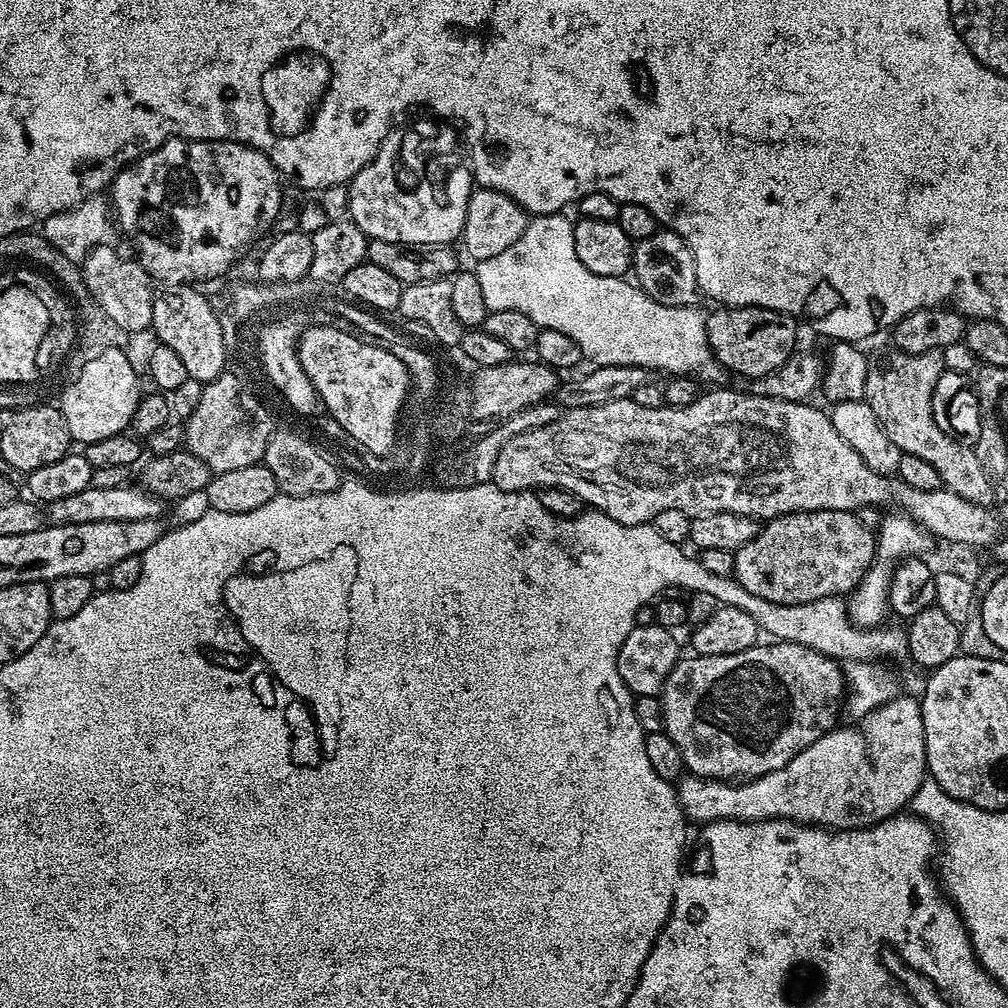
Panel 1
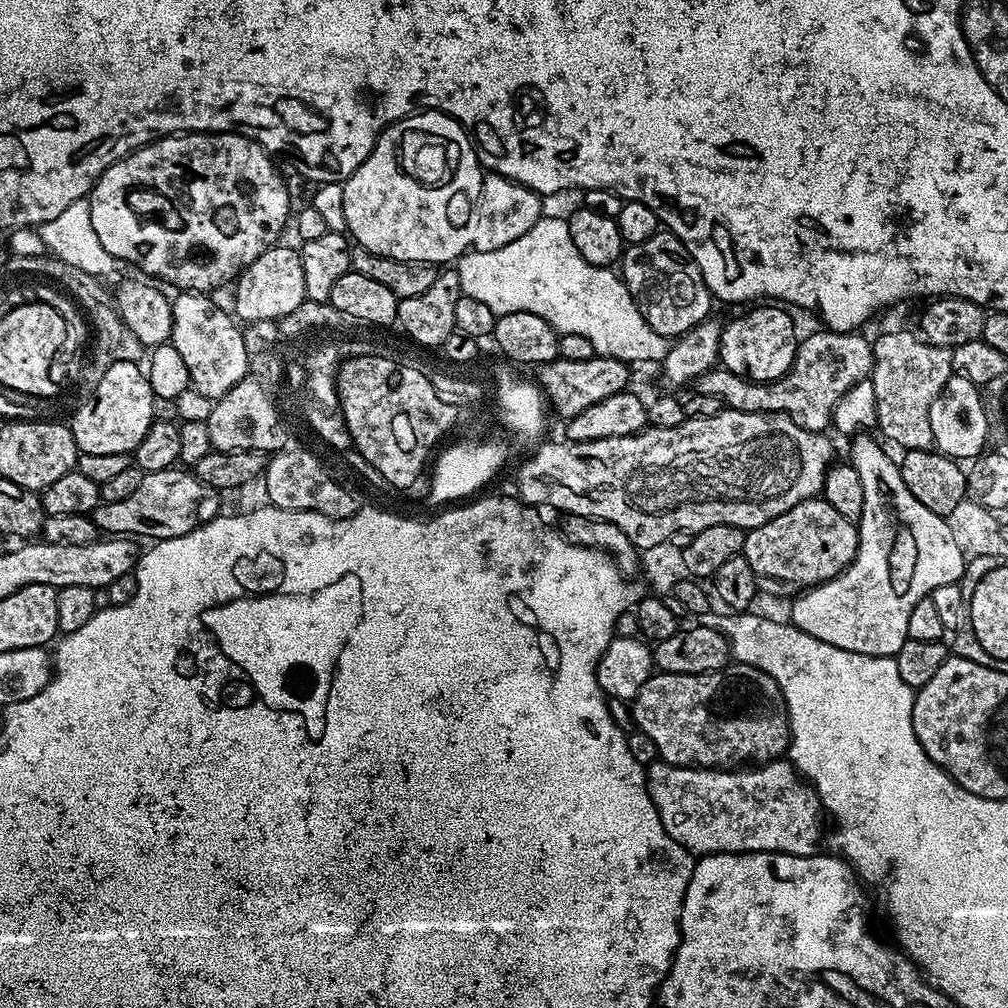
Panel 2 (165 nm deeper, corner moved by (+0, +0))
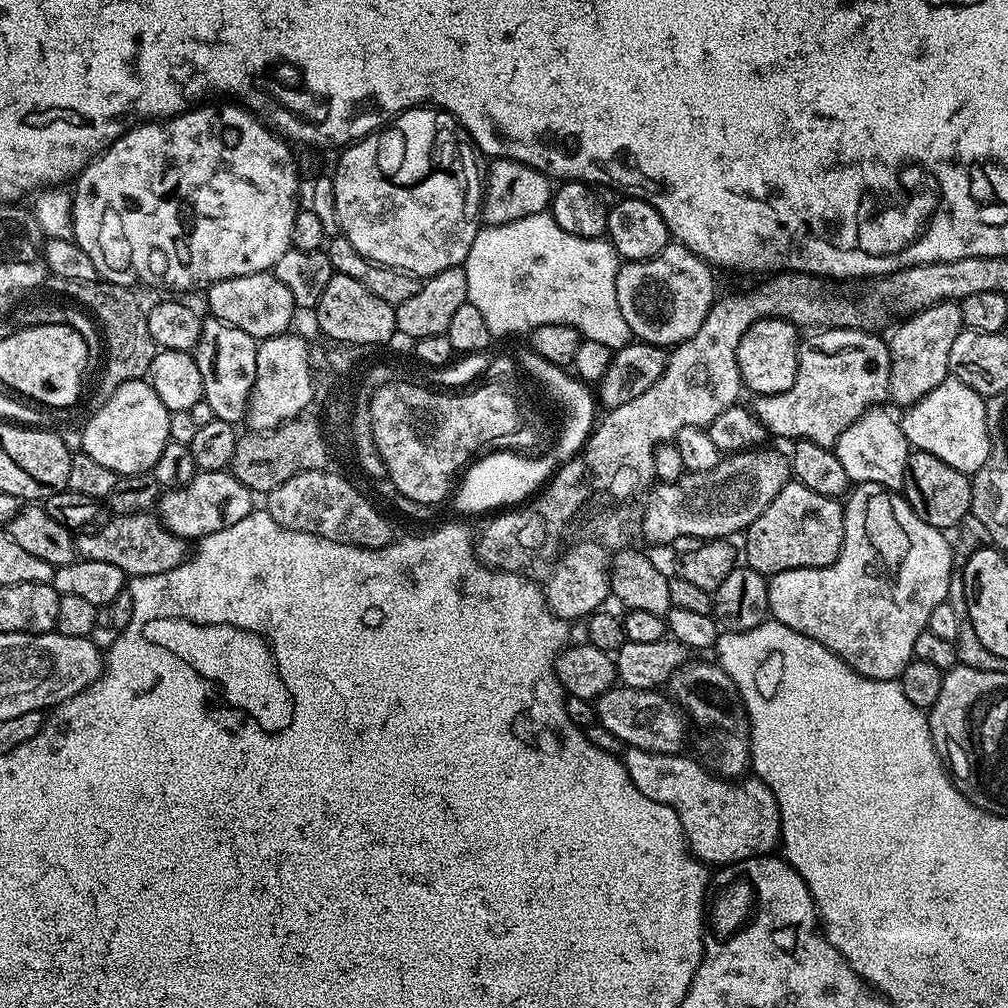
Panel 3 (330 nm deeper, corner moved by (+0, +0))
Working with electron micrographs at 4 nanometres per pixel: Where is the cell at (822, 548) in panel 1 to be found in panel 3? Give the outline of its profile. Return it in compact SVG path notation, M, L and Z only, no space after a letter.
M789 482L782 486L774 502L754 518L742 539L742 556L748 559L747 567L765 578L786 570L825 568L835 562L844 547L844 504L839 499L816 494L804 484Z

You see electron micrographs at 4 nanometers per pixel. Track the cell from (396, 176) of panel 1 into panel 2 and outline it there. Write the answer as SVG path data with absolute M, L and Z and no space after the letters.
M417 111L389 124L366 162L343 181L347 235L379 256L451 265L472 248L472 218L484 178L464 125L445 112Z

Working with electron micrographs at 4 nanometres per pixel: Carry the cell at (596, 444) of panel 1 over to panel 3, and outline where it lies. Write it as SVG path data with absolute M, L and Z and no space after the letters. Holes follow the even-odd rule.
M768 446L740 450L725 455L716 464L714 475L705 475L703 480L708 488L687 488L684 482L660 482L651 489L653 500L648 504L648 513L640 520L640 532L650 543L668 546L683 535L732 538L735 532L743 533L774 502L782 486L789 483L790 460L785 454L771 452ZM715 476L720 479L720 488L712 488L716 484Z

